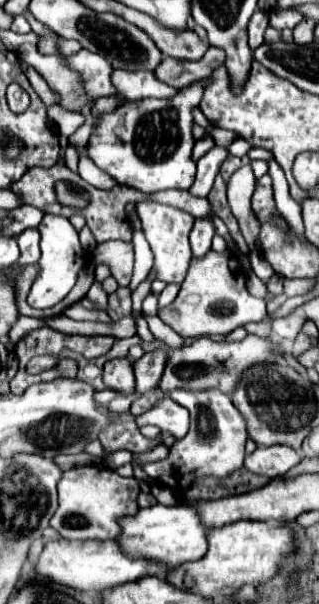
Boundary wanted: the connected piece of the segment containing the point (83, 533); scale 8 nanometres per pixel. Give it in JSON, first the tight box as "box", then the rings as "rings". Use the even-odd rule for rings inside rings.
{"box":[50,465,140,539],"rings":[[[84,465],[62,473],[58,483],[58,509],[50,519],[50,525],[64,539],[116,539],[122,533],[120,519],[138,513],[136,497],[140,485],[136,479],[120,477],[116,471],[104,465]]]}

